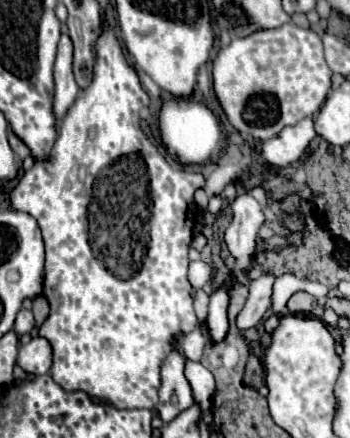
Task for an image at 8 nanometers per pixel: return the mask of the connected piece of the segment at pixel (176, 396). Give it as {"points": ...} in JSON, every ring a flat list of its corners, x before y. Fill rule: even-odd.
{"points":[[171,352,161,368,161,388,159,388,159,404,157,414,163,422,171,422,183,410,187,410,195,400,191,394,191,386,183,374,185,356,179,352]]}

